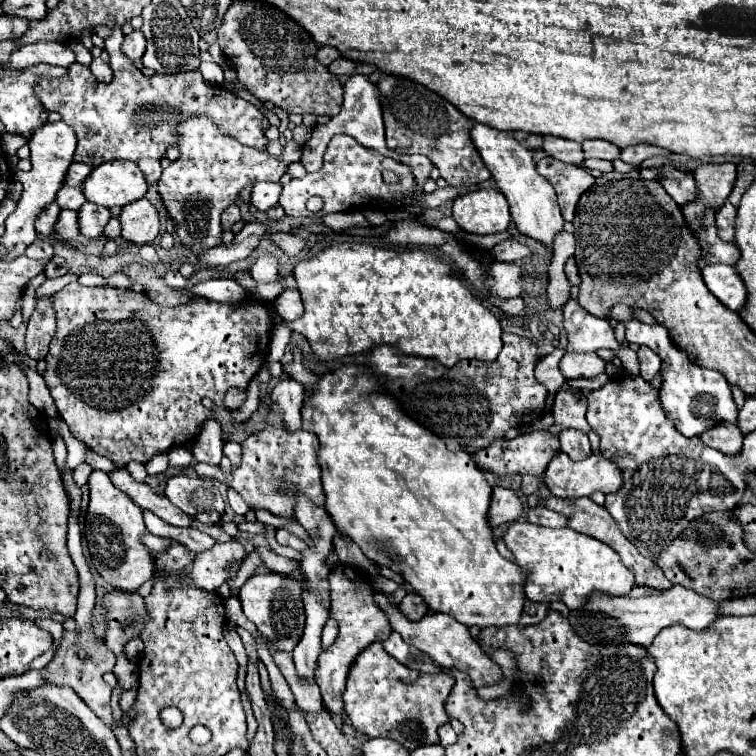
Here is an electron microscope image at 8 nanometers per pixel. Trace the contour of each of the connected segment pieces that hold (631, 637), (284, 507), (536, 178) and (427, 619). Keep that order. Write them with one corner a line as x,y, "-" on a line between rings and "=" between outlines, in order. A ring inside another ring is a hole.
635,585
631,593
623,597
613,597
605,593
595,593
583,609
571,611
569,621
577,635
593,645
621,645
621,643
633,643
639,647
649,647
659,631
665,627
671,627
675,623
685,625
693,631
705,631
709,629
715,619
719,619
721,603
715,599
707,599
693,589
687,589
683,585
673,585
671,589
651,589
643,585
=
265,427
259,433
249,435
243,443
241,463
237,467
231,467
229,471
223,471
219,465
209,463
197,463
195,473
199,477
221,481
223,485
235,489
249,507
253,509
267,509
269,513
283,517
287,521
295,519
295,501
297,493
305,495
313,505
323,507
325,495
321,487
321,467
317,461
319,451
319,439
315,433
309,433
305,429
287,431
281,427
-
279,485
287,485
285,493
279,493
=
475,123
471,129
471,139
485,161
485,167
491,171
497,187
507,197
511,207
511,219
515,221
517,229
523,235
529,235
545,245
553,245
555,235
563,229
563,217
557,205
555,189
549,185
545,177
535,171
535,159
533,151
525,145
521,145
511,131
499,131
493,127
487,127
483,123
=
375,593
375,601
387,613
387,617
391,621
391,627
403,637
403,641
407,641
409,645
413,645
413,647
421,649
423,653
427,653
437,667
441,667
441,669
459,669
459,671
467,673
469,679
471,679
471,685
475,689
499,685
503,681
501,669
481,651
477,641
471,637
469,629
463,623
455,621
451,615
433,613
433,615
425,615
421,621
407,621
399,613
399,609
389,603
389,597
385,593

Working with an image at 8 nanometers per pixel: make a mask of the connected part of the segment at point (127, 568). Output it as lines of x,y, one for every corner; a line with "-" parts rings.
93,471
87,485
90,495
85,517
85,539
93,557
91,565
111,587
133,593
141,587
143,581
155,575
155,557
141,541
141,535
147,531
143,523
143,513
139,505
131,501
131,497
115,489
105,473

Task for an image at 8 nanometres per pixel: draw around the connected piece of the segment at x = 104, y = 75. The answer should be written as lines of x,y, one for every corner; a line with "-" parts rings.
93,59
93,63
89,65
91,67
91,73
95,75
97,81
103,81
103,83
109,83
113,79
113,69
109,67
109,63
101,61
101,59

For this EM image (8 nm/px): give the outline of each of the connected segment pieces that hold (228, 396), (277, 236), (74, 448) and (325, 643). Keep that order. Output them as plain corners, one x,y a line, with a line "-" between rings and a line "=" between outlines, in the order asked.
235,387
229,389
229,391
225,393
225,405
227,405
227,409
239,409
239,407
243,405
245,397
247,397
247,391
235,389
=
273,233
269,235
269,239
279,245
287,255
297,255
303,247
305,247
305,241
295,237
295,235
289,235
289,233
=
61,423
61,435
63,435
65,443
67,443
67,467
73,471
77,465
81,465
85,461
87,447
69,433
69,429
67,429
65,423
=
330,617
322,631
321,647
323,650
333,644
338,635
338,631
338,622
334,618

